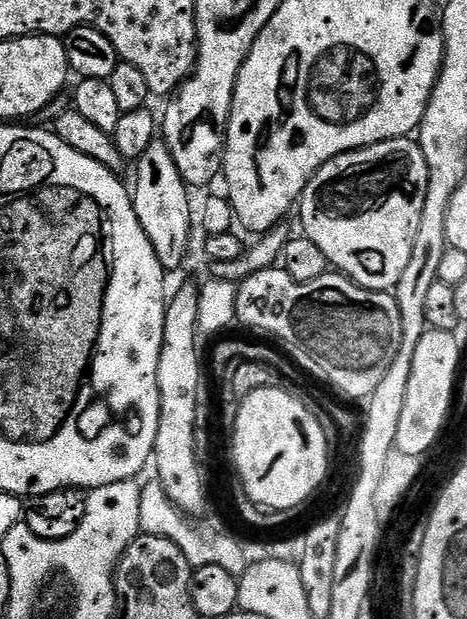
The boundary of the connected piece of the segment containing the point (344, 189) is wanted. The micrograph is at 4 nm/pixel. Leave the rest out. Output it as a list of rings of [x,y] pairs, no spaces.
[[[410,138],[385,140],[367,148],[342,152],[316,169],[304,186],[296,212],[302,215],[305,239],[316,242],[316,246],[324,250],[327,261],[341,275],[349,276],[368,290],[390,292],[396,288],[404,268],[408,266],[428,178],[428,163],[422,147]]]

